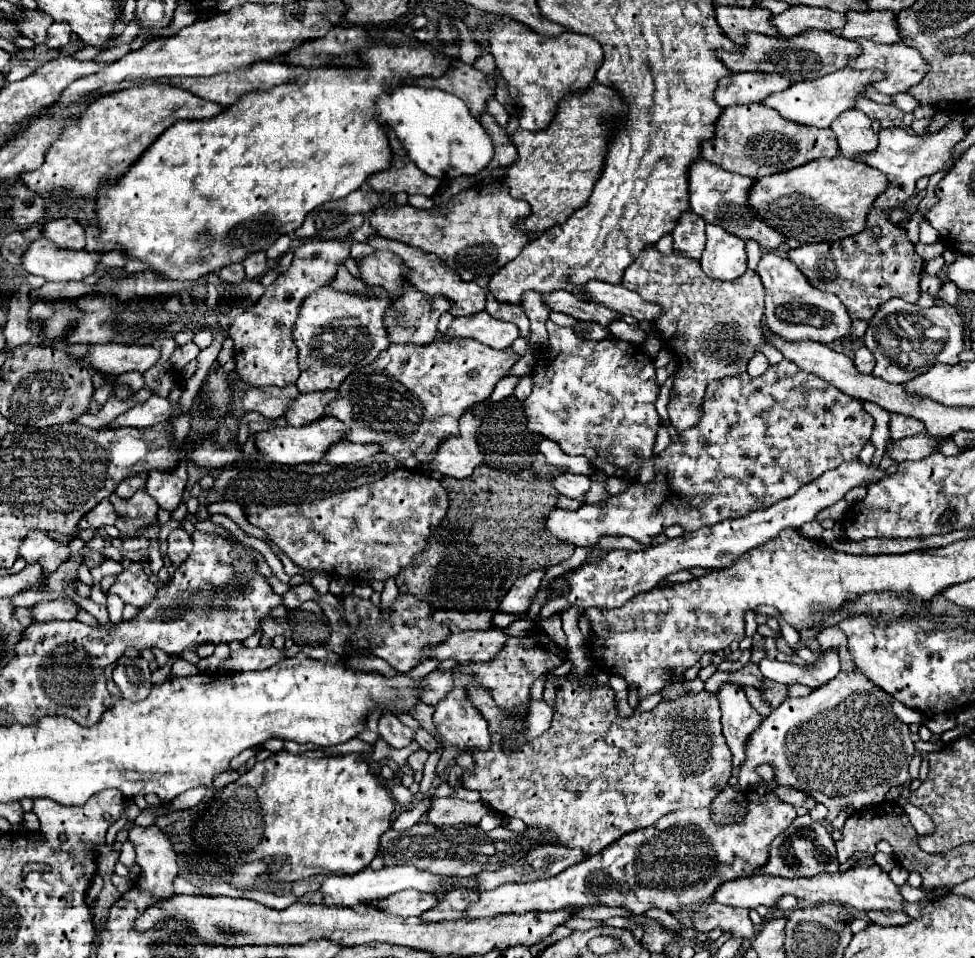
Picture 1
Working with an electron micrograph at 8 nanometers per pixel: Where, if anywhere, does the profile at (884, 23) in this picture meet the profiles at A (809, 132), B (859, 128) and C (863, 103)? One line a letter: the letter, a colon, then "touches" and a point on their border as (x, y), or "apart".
A: apart
B: apart
C: apart

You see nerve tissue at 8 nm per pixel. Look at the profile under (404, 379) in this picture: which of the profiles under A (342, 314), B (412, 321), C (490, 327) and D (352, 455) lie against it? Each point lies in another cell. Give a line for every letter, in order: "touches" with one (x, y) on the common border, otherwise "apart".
A: touches (364, 365)
B: touches (415, 343)
C: touches (477, 341)
D: touches (363, 443)

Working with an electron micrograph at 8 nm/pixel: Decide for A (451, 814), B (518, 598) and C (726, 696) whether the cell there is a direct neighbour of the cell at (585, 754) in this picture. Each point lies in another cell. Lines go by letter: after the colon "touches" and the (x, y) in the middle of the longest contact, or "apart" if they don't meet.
A: touches (487, 805)
B: apart
C: touches (723, 734)

